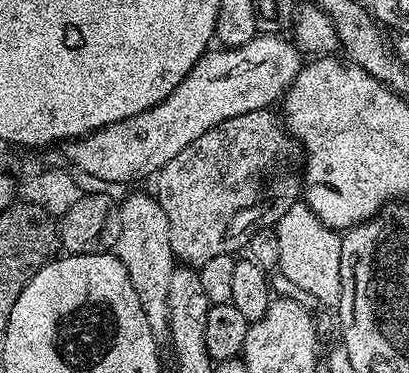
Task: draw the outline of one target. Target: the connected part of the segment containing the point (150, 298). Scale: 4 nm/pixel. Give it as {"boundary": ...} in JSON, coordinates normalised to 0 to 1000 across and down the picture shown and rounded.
{"boundary":[[[337,515],[293,547],[293,638],[284,668],[289,700],[313,724],[313,745],[323,745],[323,767],[333,777],[333,799],[342,799],[342,820],[352,820],[352,853],[362,853],[362,874],[377,909],[396,917],[413,903],[416,855],[411,853],[411,756],[421,748],[421,724],[430,716],[425,673],[411,638],[411,584],[406,566],[386,550],[374,523],[355,525]]]}

